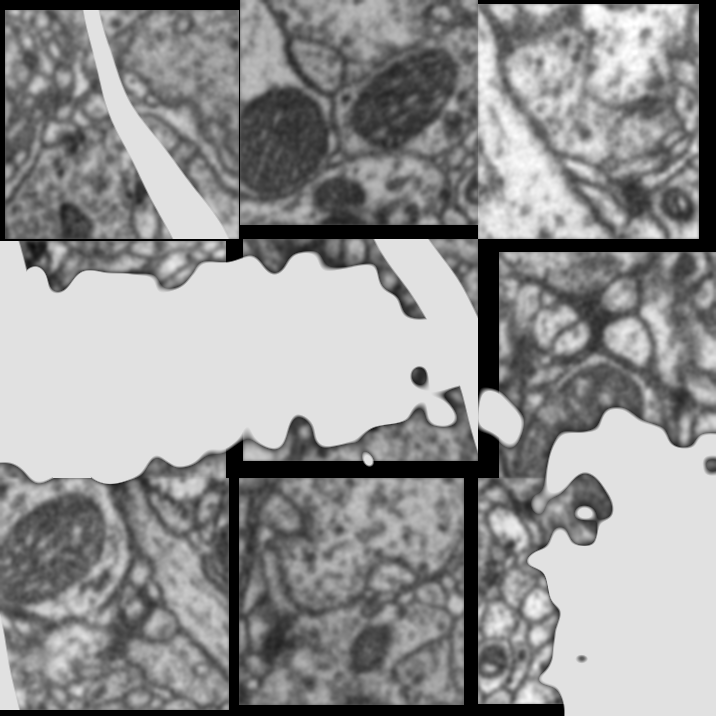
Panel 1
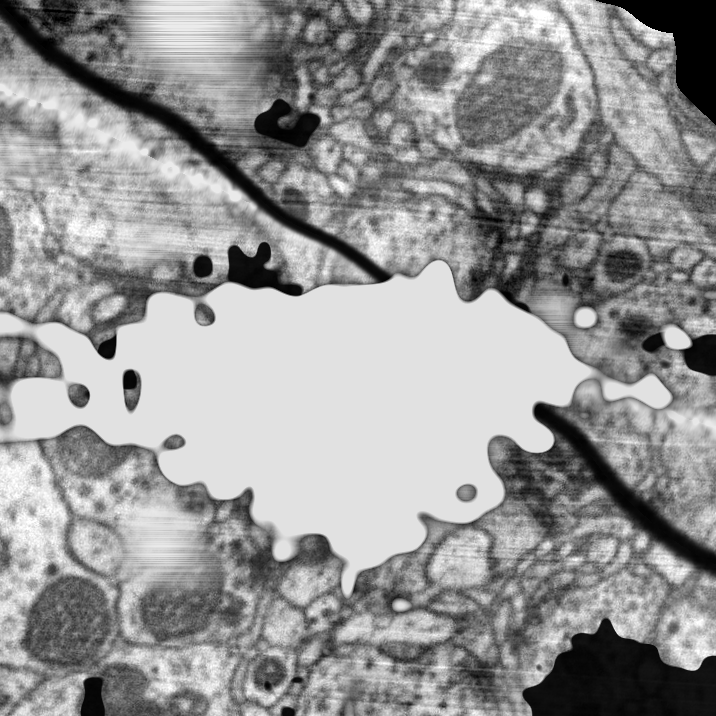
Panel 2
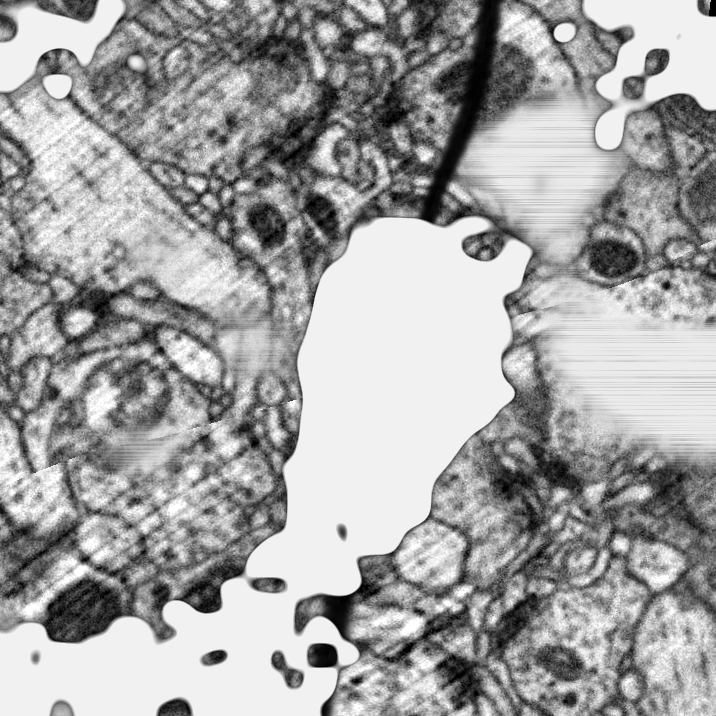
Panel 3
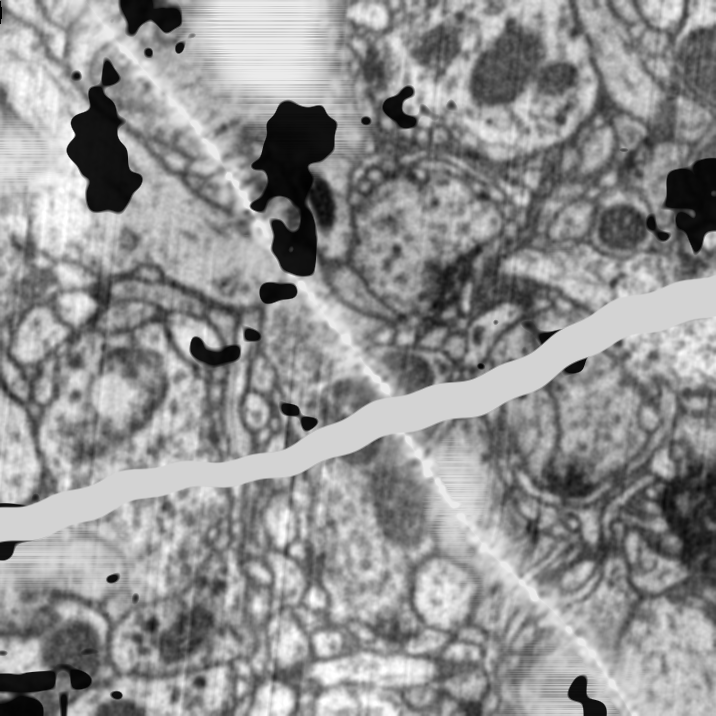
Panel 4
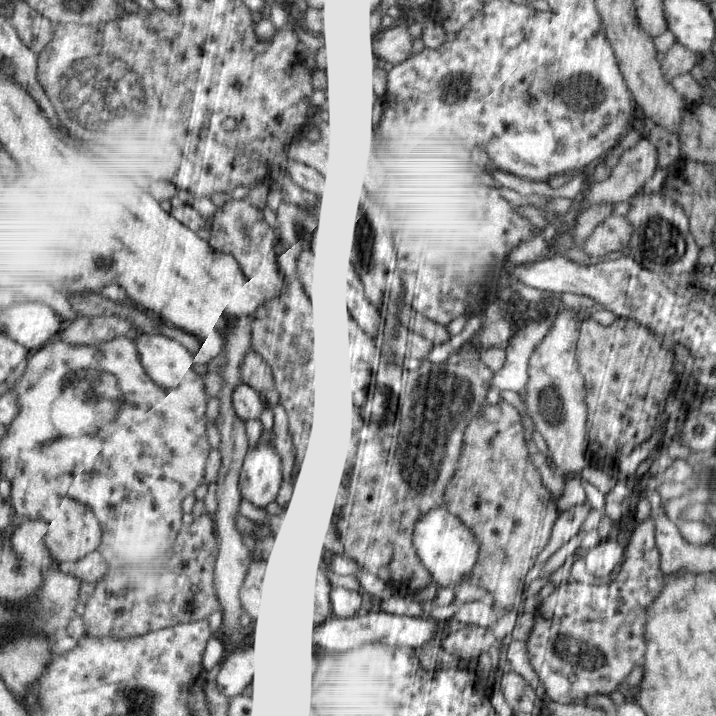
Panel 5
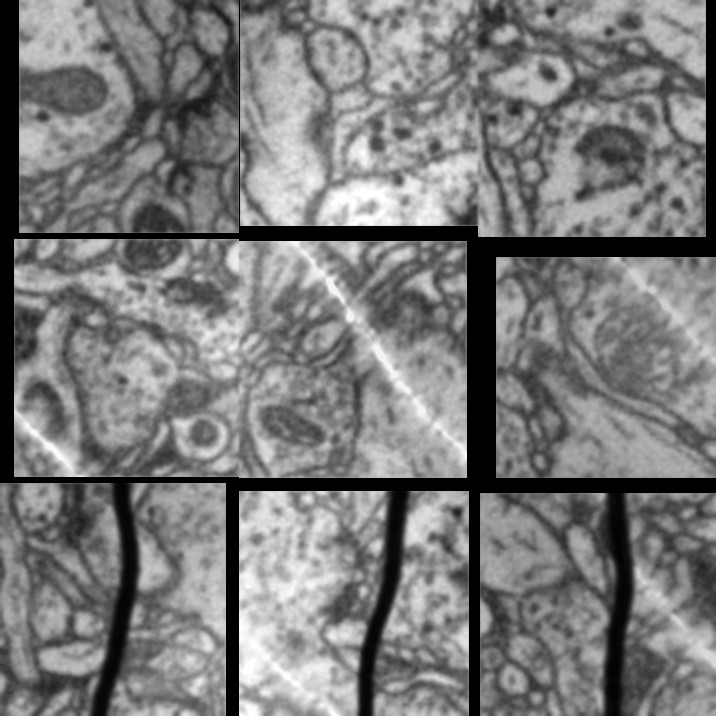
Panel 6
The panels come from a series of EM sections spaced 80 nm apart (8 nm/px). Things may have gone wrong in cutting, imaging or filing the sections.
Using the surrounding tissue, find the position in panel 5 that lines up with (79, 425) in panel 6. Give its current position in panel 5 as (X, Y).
(585, 422)

